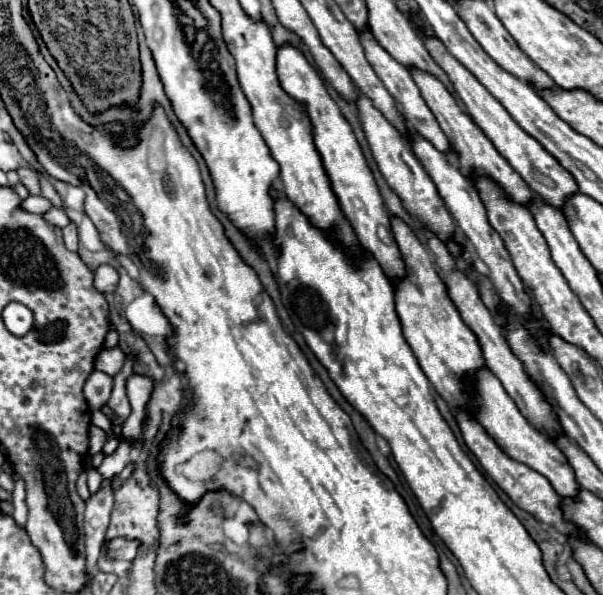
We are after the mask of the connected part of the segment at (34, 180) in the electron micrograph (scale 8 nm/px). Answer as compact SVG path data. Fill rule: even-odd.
M20 167L18 169L20 181L30 189L32 195L40 195L40 181L38 181L38 173L32 167Z

